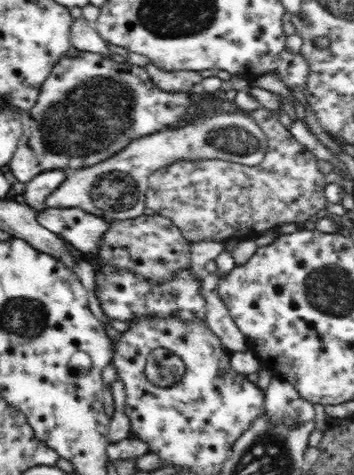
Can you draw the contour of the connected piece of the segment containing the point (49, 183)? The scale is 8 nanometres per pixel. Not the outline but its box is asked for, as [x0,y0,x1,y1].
[24,171,69,213]

